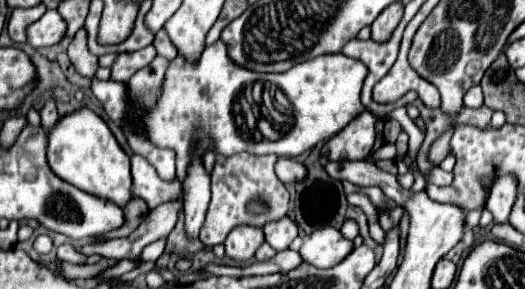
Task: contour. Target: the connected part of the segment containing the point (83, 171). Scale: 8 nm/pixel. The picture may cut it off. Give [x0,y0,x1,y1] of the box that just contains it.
[48,108,132,208]

